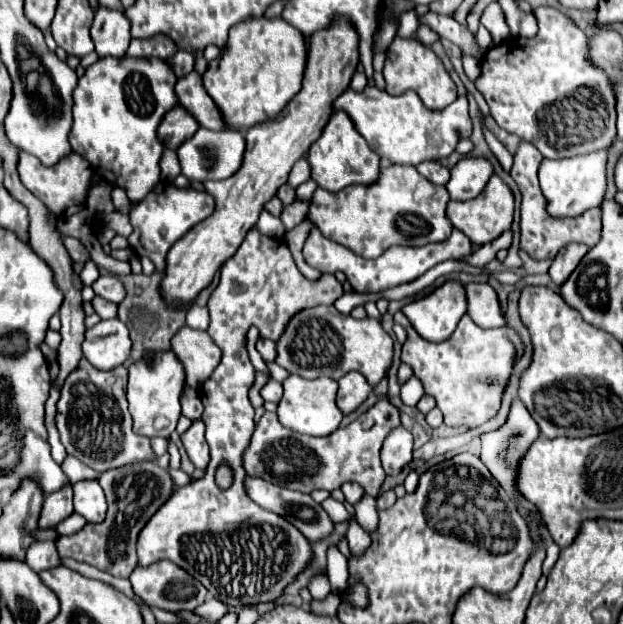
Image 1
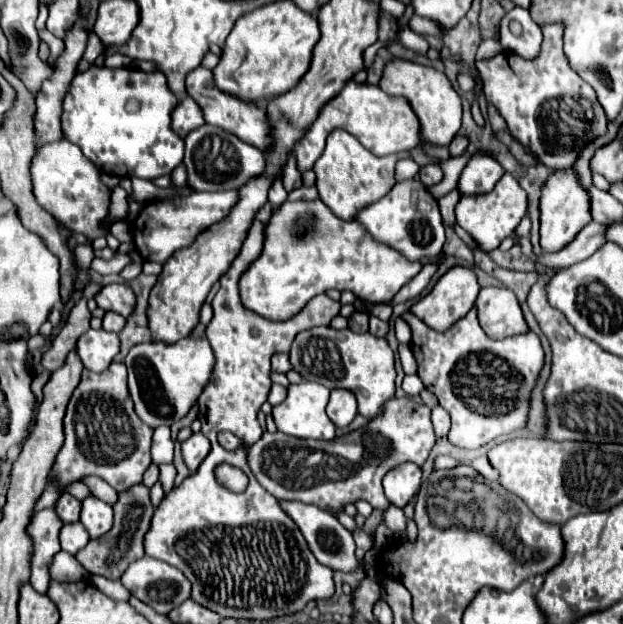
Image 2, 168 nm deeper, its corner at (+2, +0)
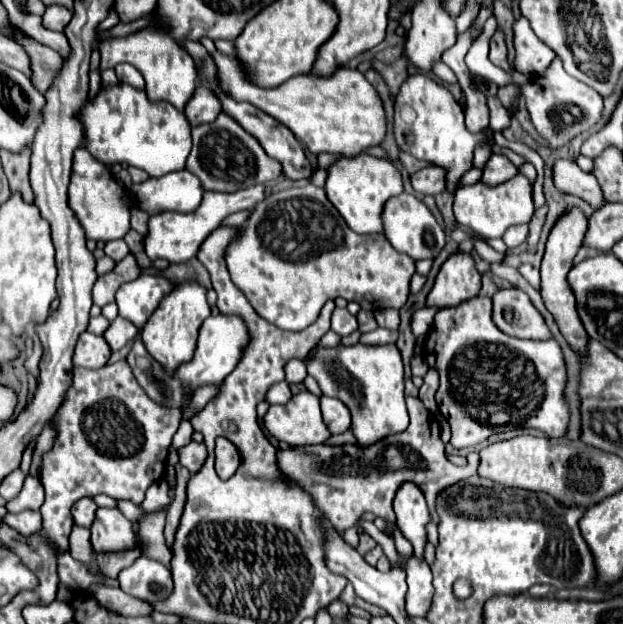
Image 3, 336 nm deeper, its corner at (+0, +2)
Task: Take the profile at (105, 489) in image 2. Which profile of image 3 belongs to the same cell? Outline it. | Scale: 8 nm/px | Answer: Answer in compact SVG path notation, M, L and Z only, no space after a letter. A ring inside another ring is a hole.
M119 501L119 511L121 511L127 519L131 519L133 523L139 523L139 521L147 515L147 511L143 511L139 505L135 505L135 503L131 503L131 501Z

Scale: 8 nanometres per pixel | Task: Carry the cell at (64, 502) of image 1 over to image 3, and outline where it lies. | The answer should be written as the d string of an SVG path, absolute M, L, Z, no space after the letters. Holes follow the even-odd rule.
M83 499L79 503L73 505L73 519L75 519L75 525L81 525L81 527L91 527L93 519L95 519L95 511L97 511L97 505L93 499Z

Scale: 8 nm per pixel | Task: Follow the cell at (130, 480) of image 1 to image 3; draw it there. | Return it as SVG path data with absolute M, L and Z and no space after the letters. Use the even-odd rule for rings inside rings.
M133 549L129 553L99 553L95 557L95 561L103 575L115 579L119 575L119 571L129 567L137 557L139 557L139 553L135 553L135 549Z

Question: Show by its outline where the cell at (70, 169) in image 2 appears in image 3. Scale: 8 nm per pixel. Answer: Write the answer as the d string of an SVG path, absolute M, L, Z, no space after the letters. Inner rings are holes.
M85 147L75 151L71 185L69 185L69 207L75 211L79 223L85 229L85 237L93 241L113 241L123 239L131 231L131 205L127 201L129 193L123 189L115 177L111 175L109 167L99 163Z

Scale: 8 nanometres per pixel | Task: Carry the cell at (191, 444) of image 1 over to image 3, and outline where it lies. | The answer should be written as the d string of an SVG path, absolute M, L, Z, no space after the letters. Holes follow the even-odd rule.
M191 441L189 445L185 445L185 447L179 449L179 461L181 461L181 465L187 467L191 473L197 473L197 471L203 467L205 459L207 459L207 449L205 449L203 443Z

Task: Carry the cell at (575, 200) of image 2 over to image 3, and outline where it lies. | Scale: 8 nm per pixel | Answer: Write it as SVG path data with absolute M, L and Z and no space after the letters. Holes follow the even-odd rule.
M571 207L567 211L567 215L563 215L557 225L553 227L549 239L547 239L547 247L545 247L545 257L541 261L541 297L543 297L543 303L547 307L547 311L553 315L561 335L565 337L565 341L569 343L569 347L577 353L577 355L585 355L587 349L589 349L589 335L579 319L579 313L577 313L577 305L575 305L575 293L567 281L567 273L571 271L573 267L573 259L577 255L577 251L581 249L583 245L583 239L585 239L585 233L587 233L587 219L585 215L581 213L581 209L577 207Z

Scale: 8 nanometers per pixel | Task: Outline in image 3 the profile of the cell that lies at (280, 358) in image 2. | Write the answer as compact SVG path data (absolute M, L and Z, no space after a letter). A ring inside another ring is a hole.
M289 361L289 365L285 367L285 375L287 383L303 383L303 379L307 377L305 361Z

